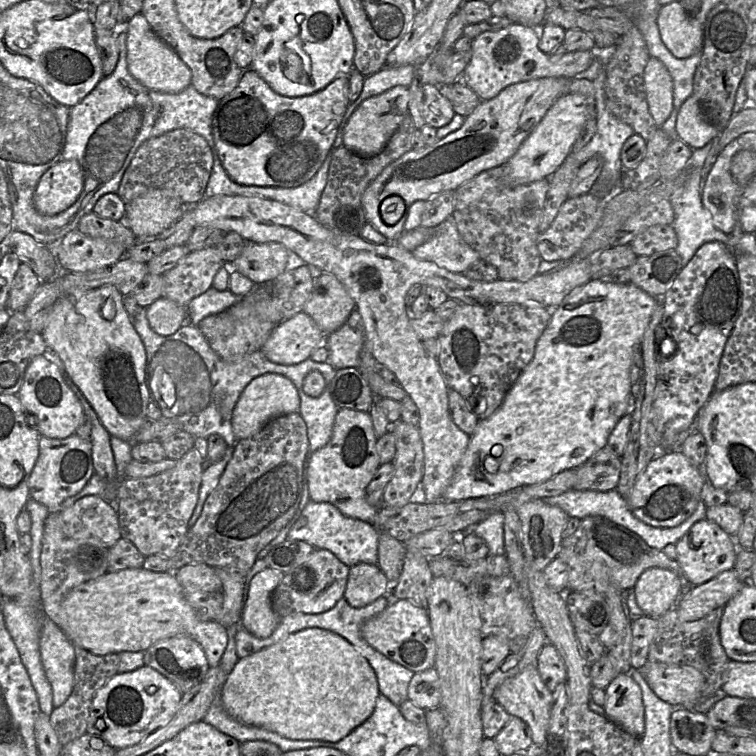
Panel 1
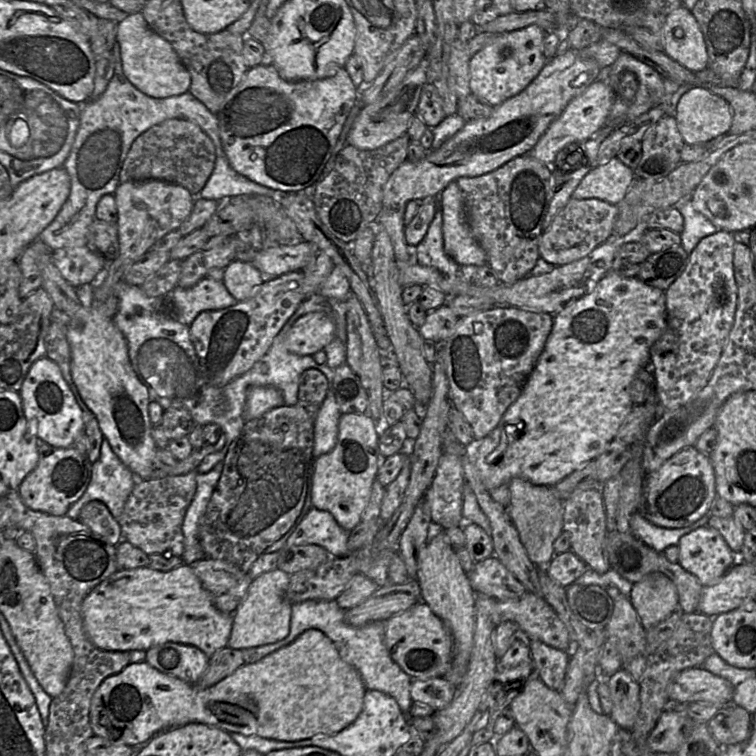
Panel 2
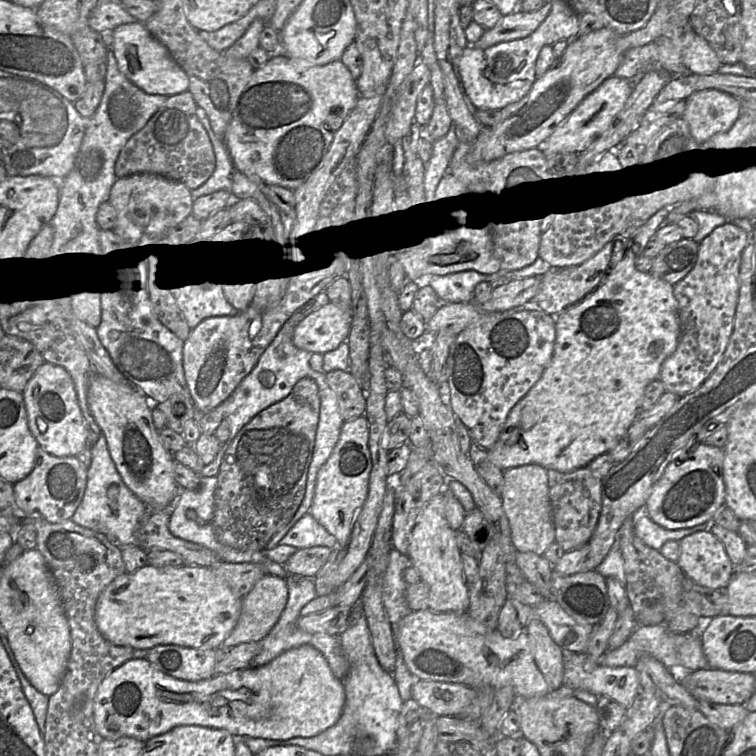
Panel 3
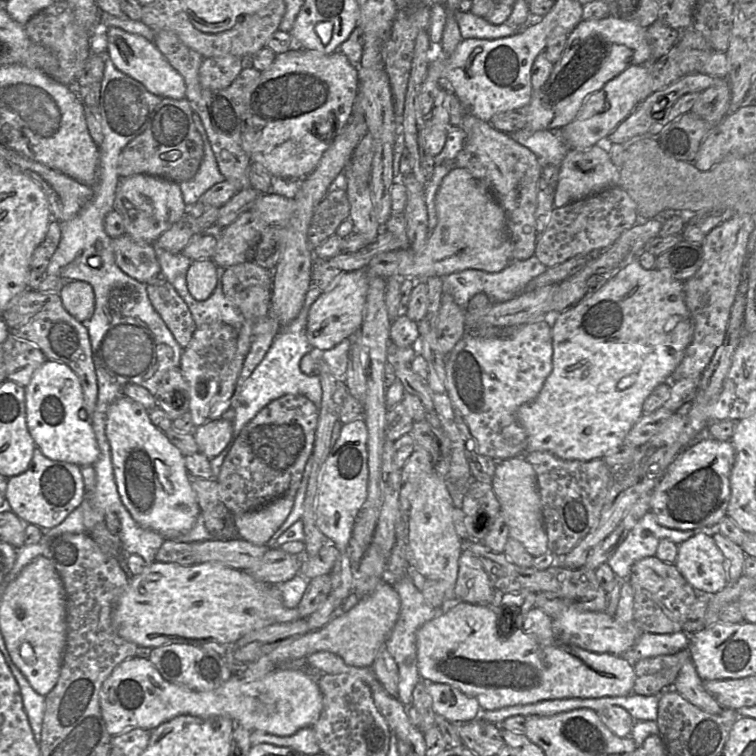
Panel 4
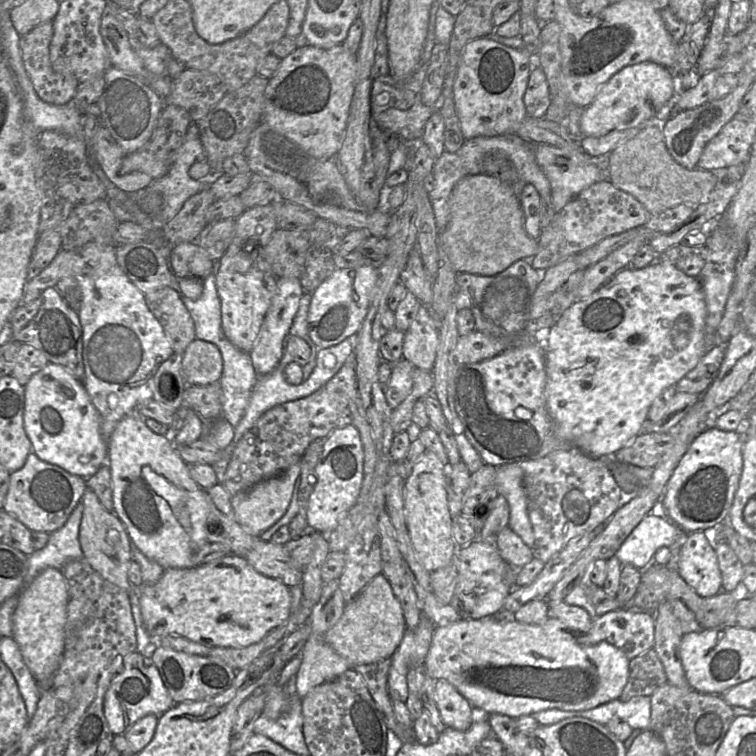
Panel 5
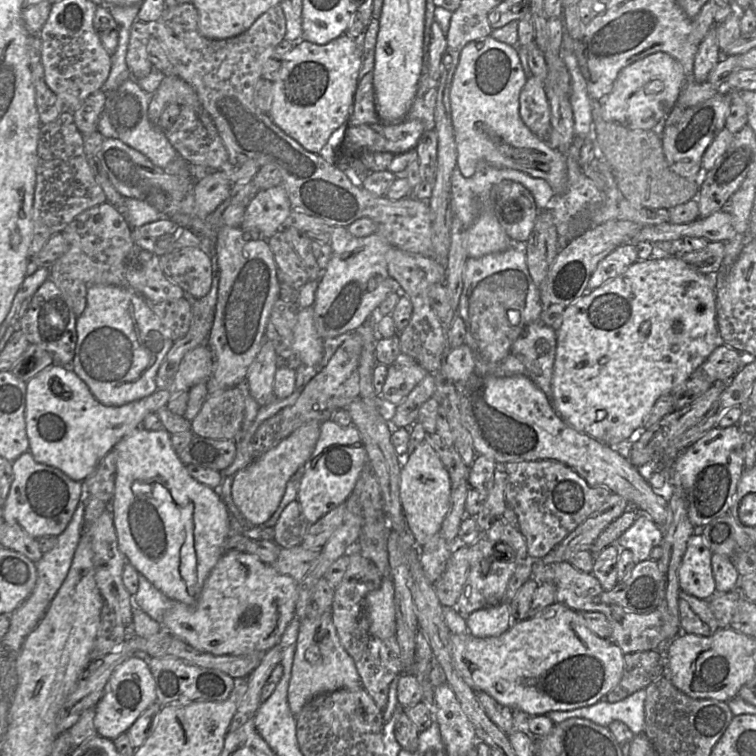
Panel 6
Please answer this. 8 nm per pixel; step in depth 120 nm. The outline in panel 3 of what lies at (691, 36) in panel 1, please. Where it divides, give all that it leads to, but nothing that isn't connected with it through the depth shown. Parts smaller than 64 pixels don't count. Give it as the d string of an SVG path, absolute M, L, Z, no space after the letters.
M698 34L685 48L683 62L688 72L693 74L713 74L722 65L709 43Z

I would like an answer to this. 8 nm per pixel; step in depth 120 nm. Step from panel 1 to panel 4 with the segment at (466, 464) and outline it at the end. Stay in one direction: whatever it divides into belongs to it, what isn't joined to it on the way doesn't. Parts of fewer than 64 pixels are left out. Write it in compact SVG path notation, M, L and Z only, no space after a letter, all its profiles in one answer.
M626 258L625 263L612 273L612 278L603 283L597 290L587 295L577 304L567 310L556 314L552 326L553 339L553 368L547 377L538 396L519 406L516 412L518 422L523 426L528 435L527 453L550 452L563 460L578 460L583 462L602 459L611 451L623 446L624 440L644 414L643 403L655 387L664 382L670 382L670 377L682 361L686 348L693 338L693 322L685 302L684 282L675 279L670 272L662 272L657 268L645 270L639 260Z

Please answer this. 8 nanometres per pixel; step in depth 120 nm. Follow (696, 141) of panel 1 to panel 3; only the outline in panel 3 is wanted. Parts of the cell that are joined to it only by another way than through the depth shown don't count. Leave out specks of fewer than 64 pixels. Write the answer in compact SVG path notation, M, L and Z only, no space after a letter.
M717 89L692 93L686 99L683 118L696 140L728 130L741 114L740 101Z

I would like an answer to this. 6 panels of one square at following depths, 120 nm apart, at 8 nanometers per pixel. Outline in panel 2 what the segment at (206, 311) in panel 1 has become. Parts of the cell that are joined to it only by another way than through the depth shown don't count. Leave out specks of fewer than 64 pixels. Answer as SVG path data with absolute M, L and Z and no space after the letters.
M208 276L191 288L176 286L171 295L177 320L188 327L201 312L222 310L238 303L222 281L215 281Z

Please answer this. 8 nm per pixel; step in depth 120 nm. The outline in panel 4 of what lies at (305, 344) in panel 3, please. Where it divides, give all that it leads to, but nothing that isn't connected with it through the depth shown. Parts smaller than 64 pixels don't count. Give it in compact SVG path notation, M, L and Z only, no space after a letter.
M366 270L344 272L332 287L322 291L313 302L307 315L306 335L314 350L330 350L359 332L363 322L368 282Z

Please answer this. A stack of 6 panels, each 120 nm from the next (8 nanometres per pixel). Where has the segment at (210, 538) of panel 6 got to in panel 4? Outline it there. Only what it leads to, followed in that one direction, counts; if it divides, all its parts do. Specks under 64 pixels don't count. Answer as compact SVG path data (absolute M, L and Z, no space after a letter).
M125 395L119 397L107 411L106 437L111 449L114 478L120 499L135 522L158 532L164 539L175 538L188 532L199 517L200 507L191 487L184 456L170 443L166 435L153 425L149 411Z

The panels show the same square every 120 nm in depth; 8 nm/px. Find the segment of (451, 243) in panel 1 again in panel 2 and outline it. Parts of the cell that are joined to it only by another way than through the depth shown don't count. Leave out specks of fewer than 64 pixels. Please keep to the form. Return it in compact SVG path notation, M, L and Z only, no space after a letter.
M437 209L425 237L415 247L408 246L408 253L412 259L408 263L435 268L450 279L472 282L478 267L460 265L445 253L442 225L442 212Z

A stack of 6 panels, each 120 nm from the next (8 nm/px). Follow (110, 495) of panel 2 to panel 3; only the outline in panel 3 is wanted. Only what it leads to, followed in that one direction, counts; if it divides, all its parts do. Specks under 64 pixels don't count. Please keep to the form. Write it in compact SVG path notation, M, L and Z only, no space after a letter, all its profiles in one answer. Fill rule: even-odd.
M100 435L91 448L92 462L88 468L87 485L83 499L72 516L72 521L81 527L91 529L105 536L113 534L120 547L136 545L135 531L145 515L146 504L142 502L123 482L115 463L113 462L106 438ZM110 486L119 488L118 513L115 515L109 506L107 491Z

